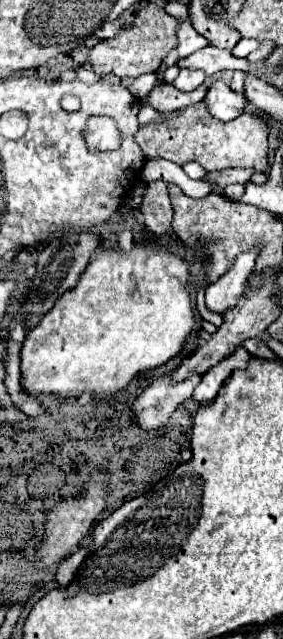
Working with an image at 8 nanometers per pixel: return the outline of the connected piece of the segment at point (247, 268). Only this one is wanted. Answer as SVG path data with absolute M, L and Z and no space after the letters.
M255 243L249 251L237 255L231 269L205 289L205 303L211 311L223 313L233 307L235 299L243 293L249 275L253 273L255 259L259 257L261 249L263 249L263 245Z

